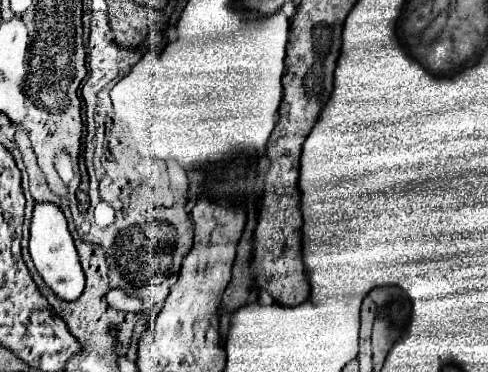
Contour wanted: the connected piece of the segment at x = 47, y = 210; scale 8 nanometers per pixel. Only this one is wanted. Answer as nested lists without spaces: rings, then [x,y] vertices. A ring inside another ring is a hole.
[[[36,204],[34,206],[34,216],[32,216],[32,226],[30,226],[30,256],[32,262],[42,276],[42,280],[50,286],[50,290],[66,300],[74,302],[82,296],[84,292],[84,272],[82,264],[78,258],[78,252],[74,248],[74,240],[68,232],[66,218],[62,210],[56,204]]]

